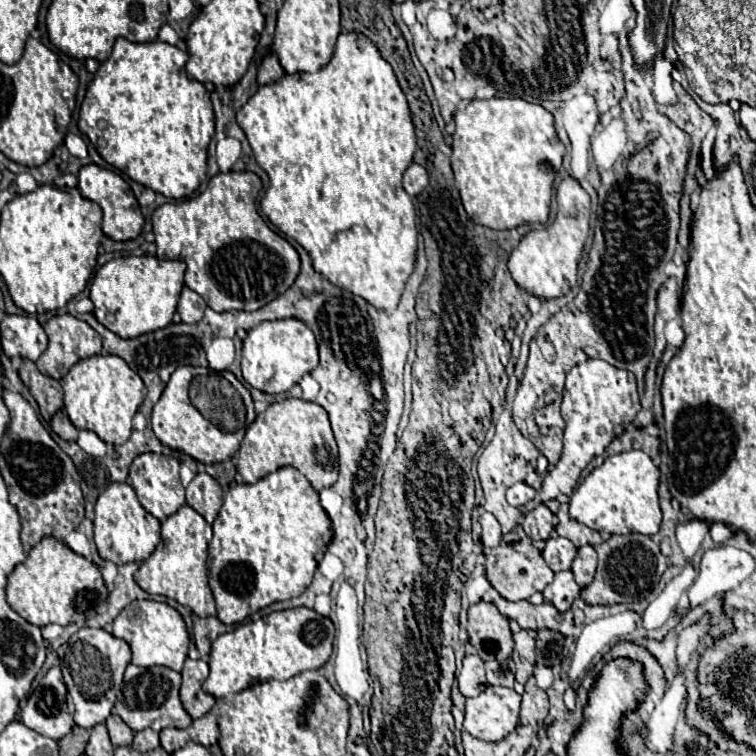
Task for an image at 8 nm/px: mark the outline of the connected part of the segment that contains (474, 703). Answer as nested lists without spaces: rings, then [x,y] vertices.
[[[489,685],[483,693],[467,699],[463,727],[477,739],[501,741],[519,721],[521,695],[509,687]]]

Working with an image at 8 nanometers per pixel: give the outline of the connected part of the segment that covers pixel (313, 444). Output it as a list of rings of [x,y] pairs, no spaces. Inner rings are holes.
[[[291,397],[281,403],[271,403],[249,425],[237,459],[237,471],[241,473],[243,481],[257,483],[265,475],[285,465],[299,469],[317,491],[331,487],[337,481],[337,443],[329,425],[327,411],[321,405]]]

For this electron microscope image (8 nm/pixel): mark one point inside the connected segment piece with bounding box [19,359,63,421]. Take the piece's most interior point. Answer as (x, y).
(47, 391)

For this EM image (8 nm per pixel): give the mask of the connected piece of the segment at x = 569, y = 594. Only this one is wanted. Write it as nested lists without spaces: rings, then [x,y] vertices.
[[[571,571],[555,573],[555,579],[545,587],[543,597],[551,605],[555,605],[561,613],[565,613],[571,607],[571,603],[579,597],[579,585],[575,583],[573,573]]]

